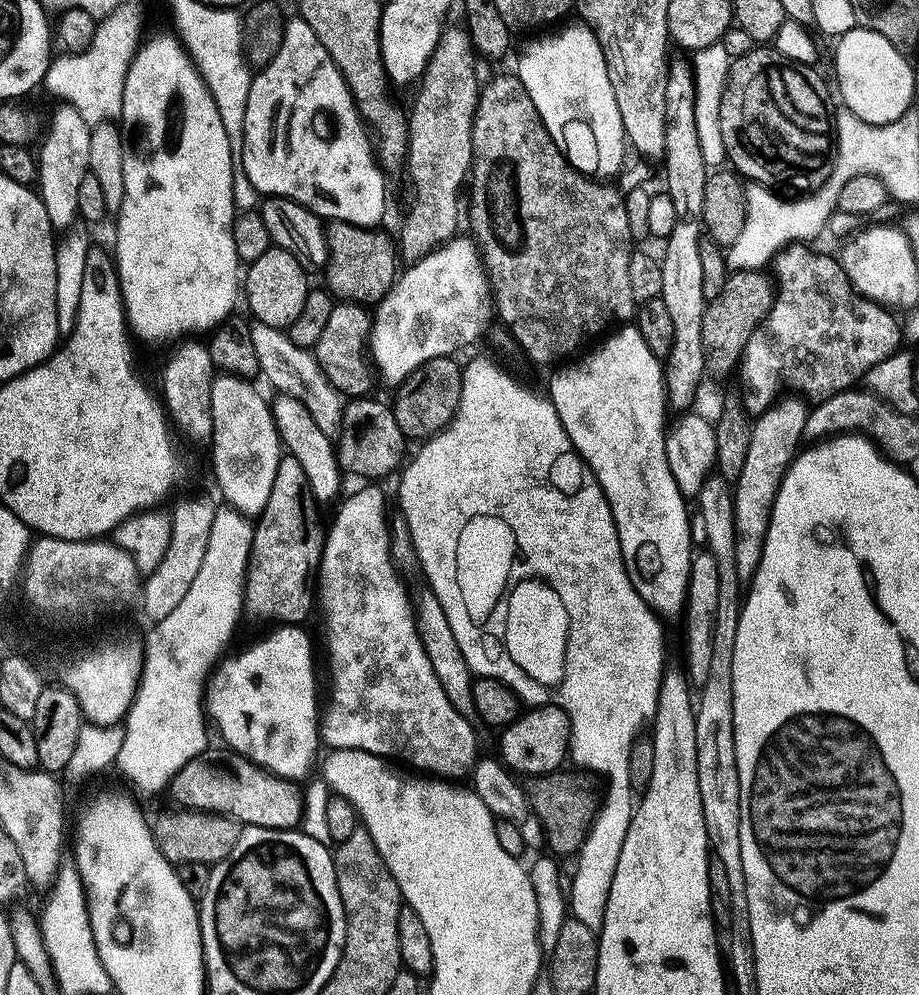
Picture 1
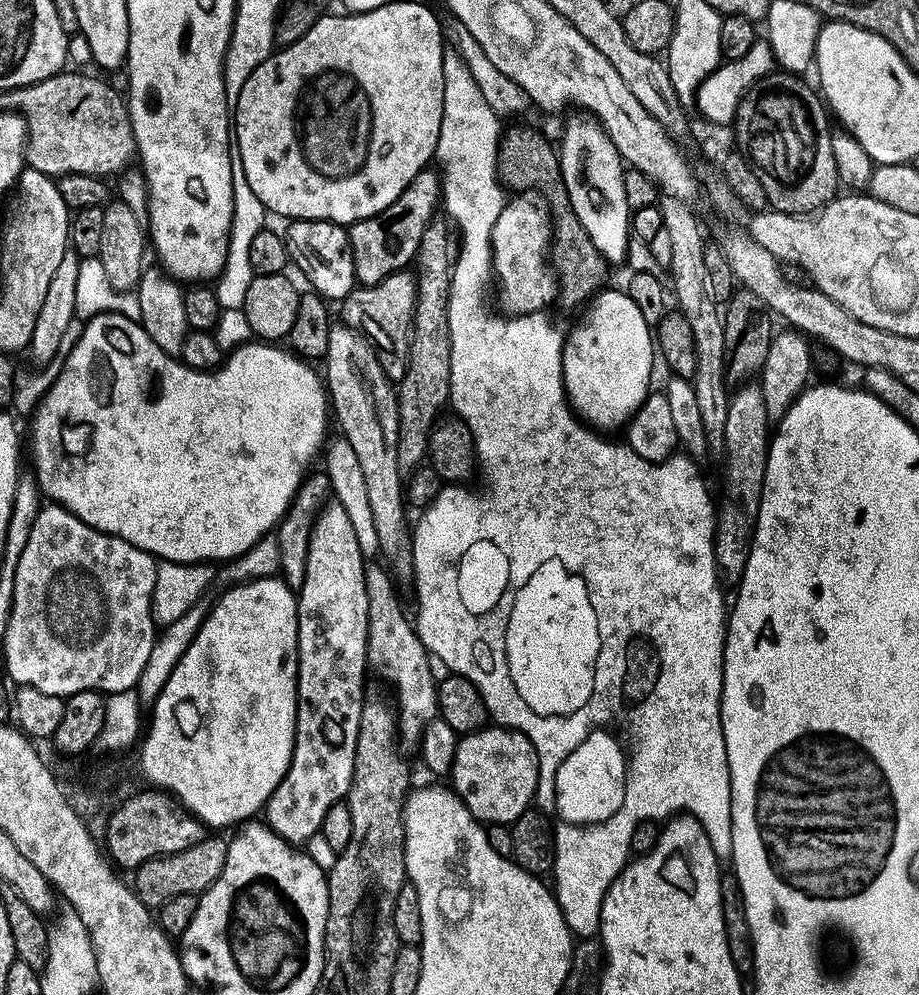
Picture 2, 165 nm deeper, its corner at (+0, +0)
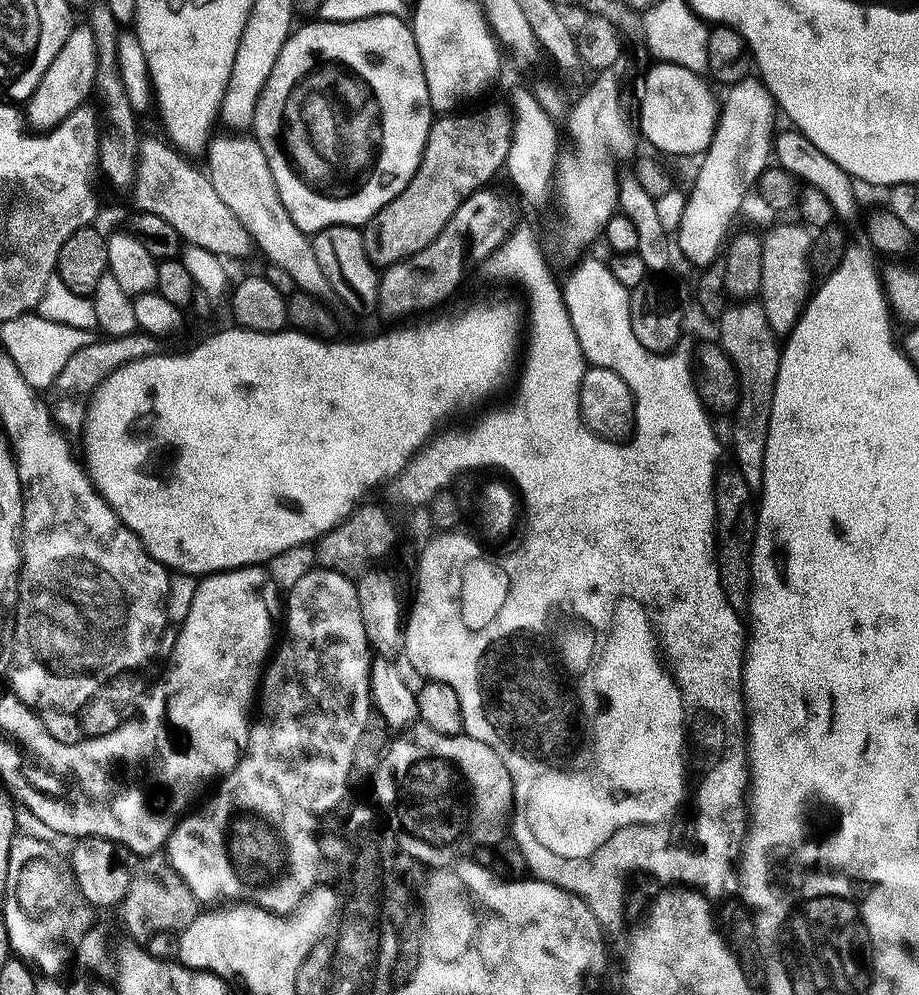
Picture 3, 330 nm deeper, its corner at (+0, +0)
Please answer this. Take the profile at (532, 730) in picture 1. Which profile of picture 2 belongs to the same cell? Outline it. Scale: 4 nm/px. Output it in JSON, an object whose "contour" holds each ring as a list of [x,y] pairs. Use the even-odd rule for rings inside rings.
{"contour":[[[489,726],[459,741],[450,784],[481,824],[511,826],[533,807],[540,785],[540,759],[526,734]]]}

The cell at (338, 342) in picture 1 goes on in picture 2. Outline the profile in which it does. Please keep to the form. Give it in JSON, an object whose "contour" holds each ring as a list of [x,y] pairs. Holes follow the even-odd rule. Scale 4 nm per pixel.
{"contour":[[[405,270],[369,288],[357,287],[342,304],[343,323],[372,341],[379,351],[384,373],[396,386],[404,381],[408,373],[412,327],[416,321],[417,277],[410,273],[411,271]]]}

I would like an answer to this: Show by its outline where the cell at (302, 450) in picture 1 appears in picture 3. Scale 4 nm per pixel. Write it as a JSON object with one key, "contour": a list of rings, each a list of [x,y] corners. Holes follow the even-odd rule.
{"contour":[[[317,567],[310,574],[303,576],[303,578],[301,578],[298,582],[298,586],[294,586],[287,593],[288,640],[282,641],[281,644],[279,641],[278,647],[275,649],[274,655],[271,657],[270,663],[267,665],[266,671],[262,677],[262,687],[258,693],[258,715],[255,717],[252,726],[252,733],[248,736],[248,747],[246,749],[245,757],[241,760],[239,767],[232,772],[231,776],[227,777],[227,780],[215,789],[215,791],[217,790],[216,797],[214,797],[213,800],[201,810],[200,816],[192,816],[193,814],[187,815],[176,826],[176,828],[173,829],[172,836],[169,838],[166,845],[166,853],[168,852],[168,856],[166,855],[167,863],[171,864],[174,871],[176,871],[179,876],[181,876],[183,881],[190,886],[190,890],[194,894],[194,898],[202,906],[224,906],[229,902],[243,902],[246,904],[255,904],[258,908],[265,908],[266,911],[273,912],[276,916],[291,916],[292,913],[299,910],[304,899],[307,898],[307,896],[309,896],[310,893],[321,883],[320,864],[322,865],[322,857],[320,855],[320,829],[322,827],[322,821],[333,815],[333,813],[337,811],[336,807],[343,802],[344,795],[348,792],[348,783],[352,780],[352,771],[356,768],[356,755],[358,755],[359,752],[362,752],[362,749],[365,747],[368,729],[373,723],[372,716],[374,718],[374,703],[371,688],[371,668],[374,653],[368,643],[368,639],[366,638],[366,625],[362,622],[362,606],[358,602],[358,590],[356,589],[356,586],[357,581],[351,576],[345,576],[343,572],[335,572],[332,568]]]}

